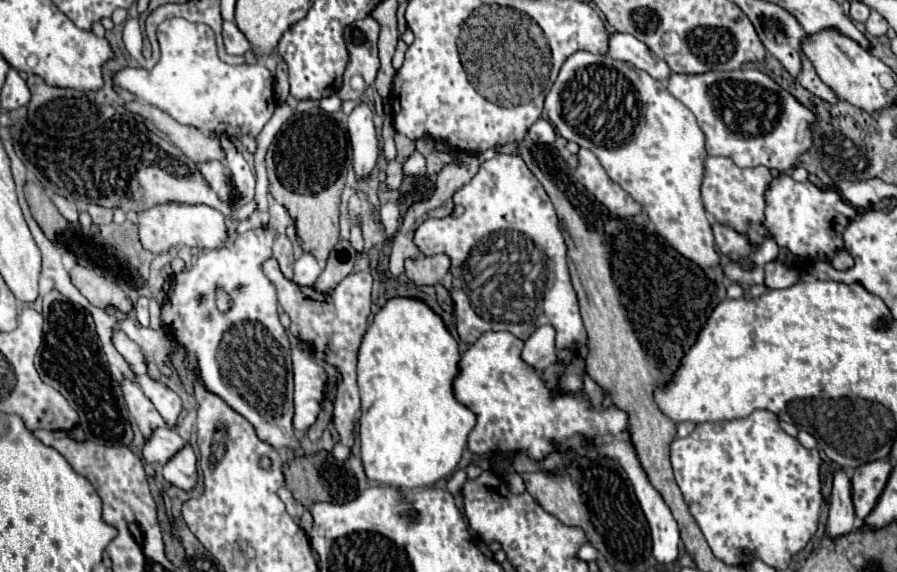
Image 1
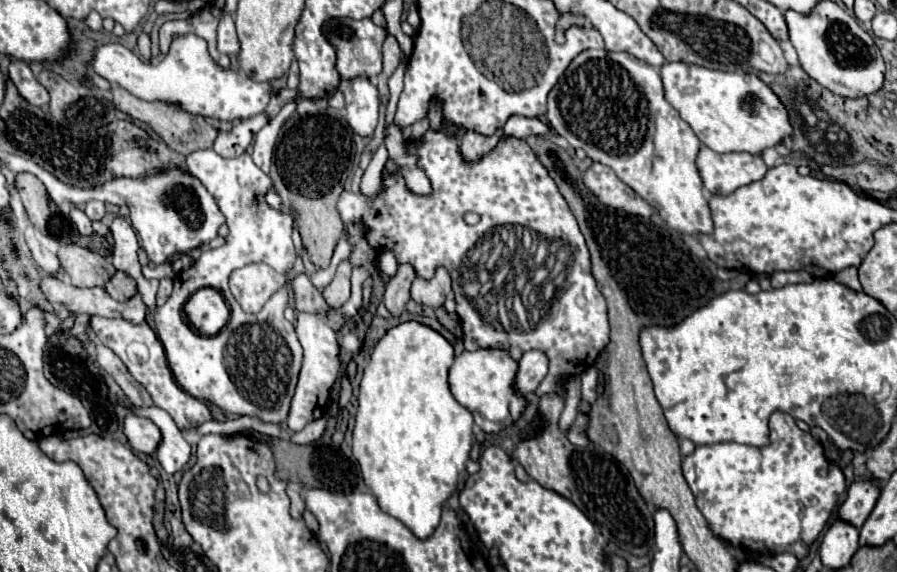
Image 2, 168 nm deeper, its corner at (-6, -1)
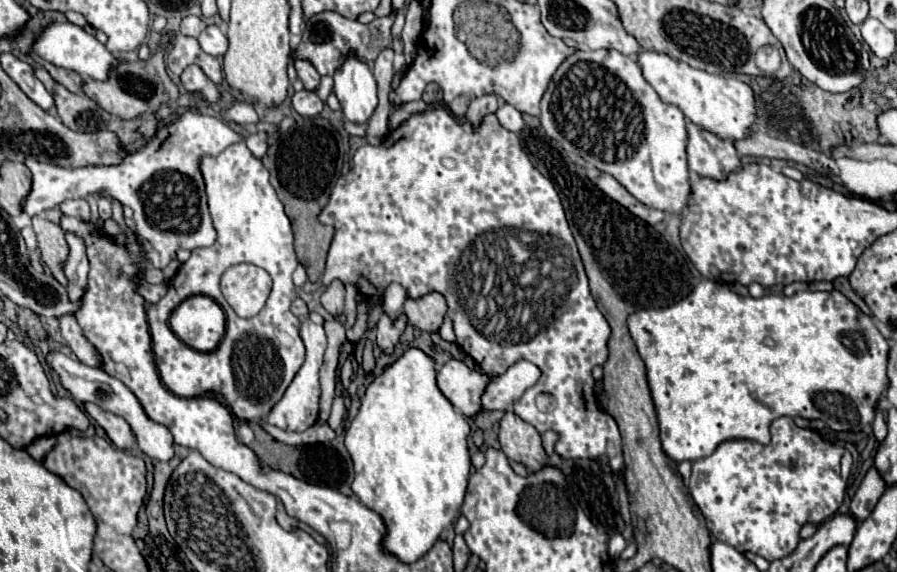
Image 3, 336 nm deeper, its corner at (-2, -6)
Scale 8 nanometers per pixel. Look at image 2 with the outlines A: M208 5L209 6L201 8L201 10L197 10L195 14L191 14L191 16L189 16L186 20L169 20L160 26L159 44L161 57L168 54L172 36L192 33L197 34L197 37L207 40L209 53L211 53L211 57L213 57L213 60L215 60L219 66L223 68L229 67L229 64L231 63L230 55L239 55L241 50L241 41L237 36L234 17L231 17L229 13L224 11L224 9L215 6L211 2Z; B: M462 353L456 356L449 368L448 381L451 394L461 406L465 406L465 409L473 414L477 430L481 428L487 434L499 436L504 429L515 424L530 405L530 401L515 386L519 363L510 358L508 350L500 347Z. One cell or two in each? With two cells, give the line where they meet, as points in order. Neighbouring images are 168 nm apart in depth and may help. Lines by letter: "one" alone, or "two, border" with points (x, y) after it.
A: two, border (224, 11), (217, 23), (216, 47), (229, 55)
B: one

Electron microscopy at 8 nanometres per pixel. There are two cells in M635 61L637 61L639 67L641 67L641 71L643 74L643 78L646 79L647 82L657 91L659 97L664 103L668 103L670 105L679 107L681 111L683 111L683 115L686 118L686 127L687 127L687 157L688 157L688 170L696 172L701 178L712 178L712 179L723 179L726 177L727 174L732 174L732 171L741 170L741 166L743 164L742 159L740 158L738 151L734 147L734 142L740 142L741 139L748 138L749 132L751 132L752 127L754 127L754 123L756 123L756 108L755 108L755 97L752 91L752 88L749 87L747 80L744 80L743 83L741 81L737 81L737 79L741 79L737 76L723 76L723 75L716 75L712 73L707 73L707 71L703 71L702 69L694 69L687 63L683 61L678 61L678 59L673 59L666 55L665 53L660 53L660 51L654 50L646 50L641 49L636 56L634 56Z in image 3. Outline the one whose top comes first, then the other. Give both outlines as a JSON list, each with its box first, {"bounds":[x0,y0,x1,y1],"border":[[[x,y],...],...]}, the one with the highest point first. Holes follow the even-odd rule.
[{"bounds":[634,49,756,142],"border":[[[641,49],[634,56],[643,74],[643,78],[657,91],[659,97],[664,103],[679,107],[683,111],[686,120],[695,123],[702,129],[711,131],[720,139],[727,139],[731,142],[740,142],[741,139],[748,138],[754,123],[756,123],[755,97],[752,88],[749,87],[747,80],[737,81],[741,79],[737,76],[723,76],[707,73],[702,69],[694,69],[683,61],[673,59],[660,51]]]},{"bounds":[686,120,743,179],"border":[[[686,120],[687,127],[687,157],[688,170],[696,172],[701,178],[723,179],[732,171],[741,170],[743,164],[738,151],[734,147],[734,142],[727,139],[720,139],[717,135],[702,129],[693,122]]]}]

